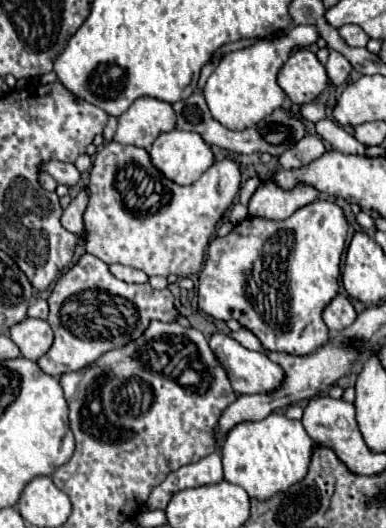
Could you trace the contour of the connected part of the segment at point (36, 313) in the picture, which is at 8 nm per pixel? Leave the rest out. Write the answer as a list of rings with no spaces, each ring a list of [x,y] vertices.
[[[35,300],[35,302],[31,302],[31,306],[29,306],[29,316],[31,316],[31,318],[47,320],[47,314],[49,314],[47,300]]]

